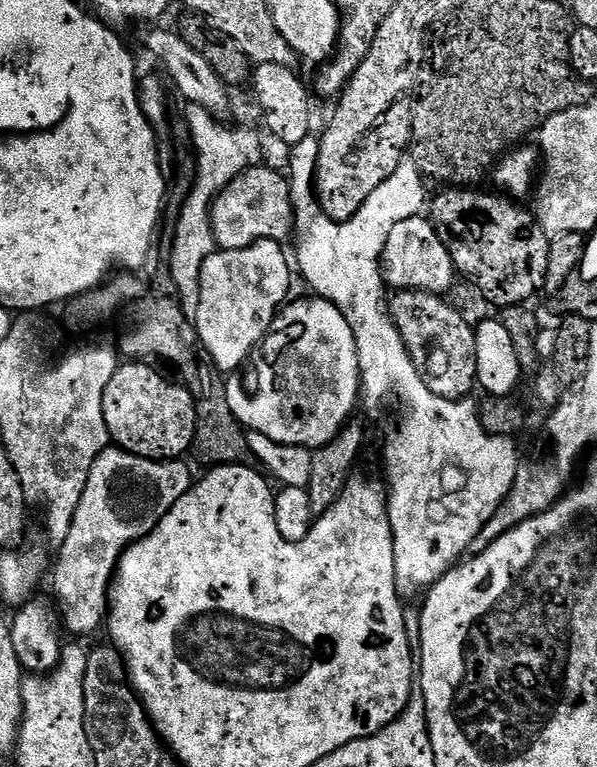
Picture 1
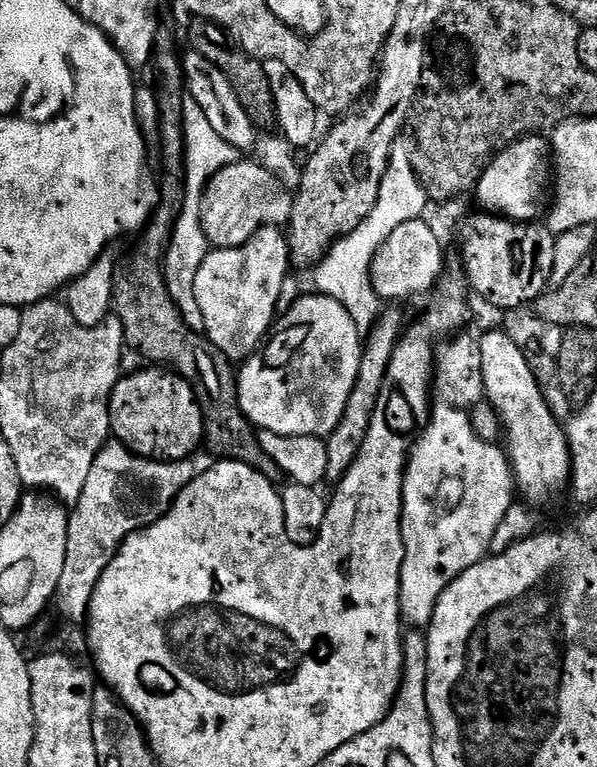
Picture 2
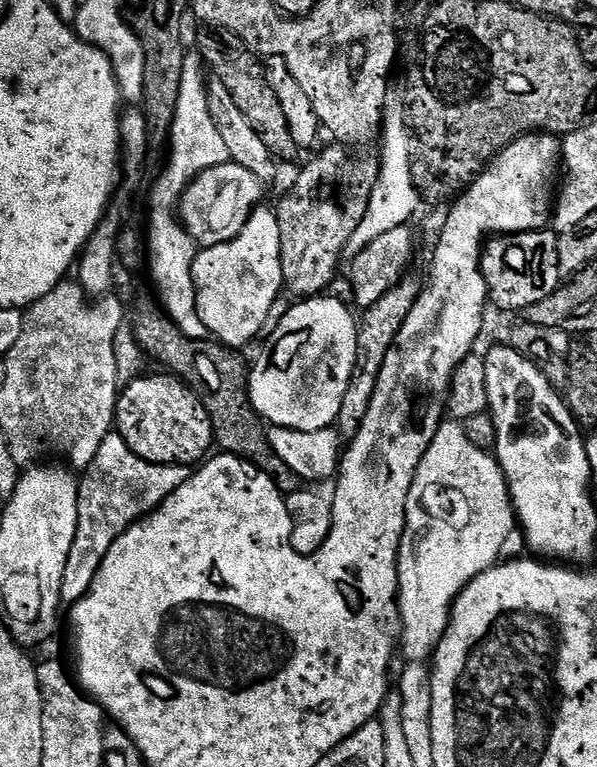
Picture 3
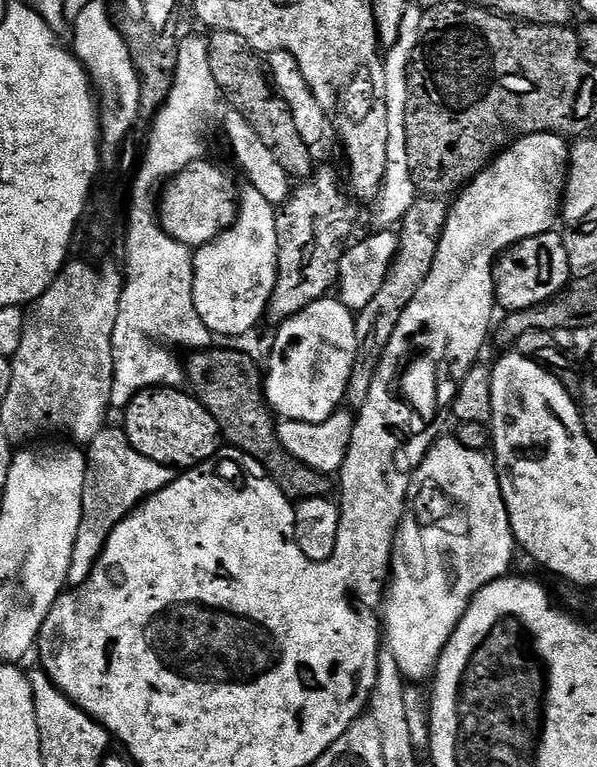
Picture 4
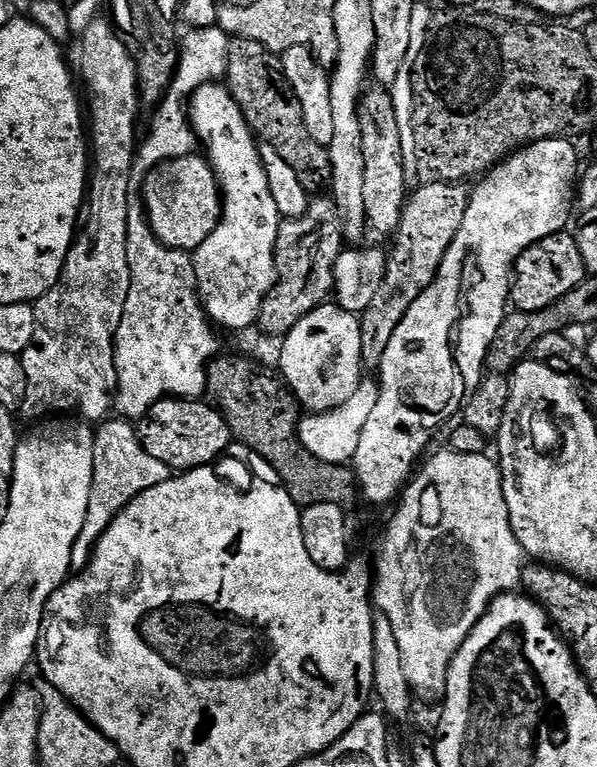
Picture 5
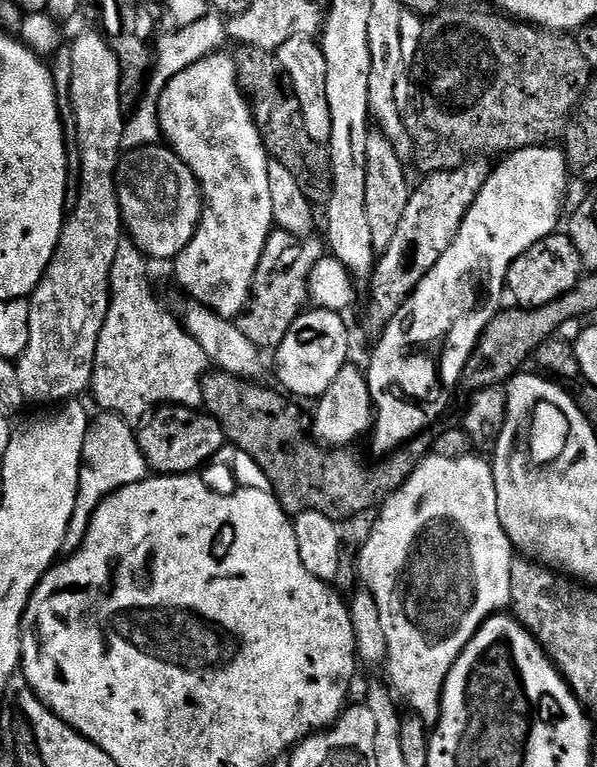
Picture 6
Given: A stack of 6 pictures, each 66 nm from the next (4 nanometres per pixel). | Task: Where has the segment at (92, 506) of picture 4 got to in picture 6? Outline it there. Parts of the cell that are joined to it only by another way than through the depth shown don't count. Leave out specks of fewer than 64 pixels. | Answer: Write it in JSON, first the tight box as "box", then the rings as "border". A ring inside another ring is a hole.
{"box":[80,415,150,497],"border":[[[97,415],[89,423],[84,443],[84,462],[80,469],[80,491],[85,497],[111,496],[119,488],[137,484],[149,479],[150,476],[148,460],[144,456],[144,451],[140,449],[140,441],[133,425],[125,421],[123,416],[116,417],[116,424],[120,424],[120,428],[112,428],[112,420],[108,420],[108,428],[100,428],[100,424],[104,424],[104,420]]]}

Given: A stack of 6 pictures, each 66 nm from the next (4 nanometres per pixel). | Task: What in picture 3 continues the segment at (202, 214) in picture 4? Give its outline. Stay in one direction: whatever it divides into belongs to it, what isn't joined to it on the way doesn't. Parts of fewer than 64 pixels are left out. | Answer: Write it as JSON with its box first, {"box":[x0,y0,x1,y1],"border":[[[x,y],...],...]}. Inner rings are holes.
{"box":[178,162,265,249],"border":[[[229,162],[207,168],[188,184],[178,207],[179,221],[201,249],[213,248],[222,242],[230,242],[242,234],[242,226],[261,203],[265,181],[255,177],[245,167]]]}

